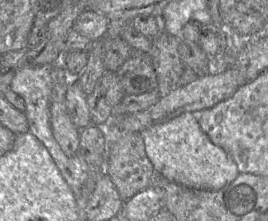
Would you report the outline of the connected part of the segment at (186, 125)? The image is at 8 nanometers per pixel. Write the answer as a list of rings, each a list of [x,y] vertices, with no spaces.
[[[183,113],[145,129],[142,136],[146,154],[155,170],[169,181],[192,189],[217,191],[231,183],[239,171],[231,156],[203,132],[197,115]]]

